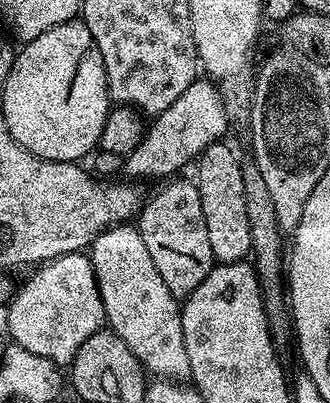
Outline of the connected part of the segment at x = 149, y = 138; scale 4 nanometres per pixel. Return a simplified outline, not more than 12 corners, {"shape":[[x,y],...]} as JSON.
{"shape":[[192,81],[125,156],[129,178],[173,176],[230,124],[220,89]]}

